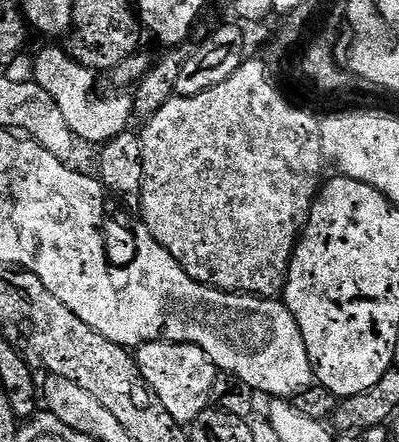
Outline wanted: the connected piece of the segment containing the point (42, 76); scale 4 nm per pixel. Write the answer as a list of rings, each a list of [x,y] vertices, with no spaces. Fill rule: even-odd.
[[[64,46],[45,48],[35,61],[33,73],[34,82],[37,82],[45,93],[50,94],[51,101],[55,101],[55,105],[59,105],[59,110],[63,112],[63,118],[67,121],[71,133],[80,142],[82,139],[85,143],[104,145],[110,139],[130,130],[129,119],[134,118],[132,94],[113,93],[117,95],[100,99],[96,91],[98,72],[73,58]]]

